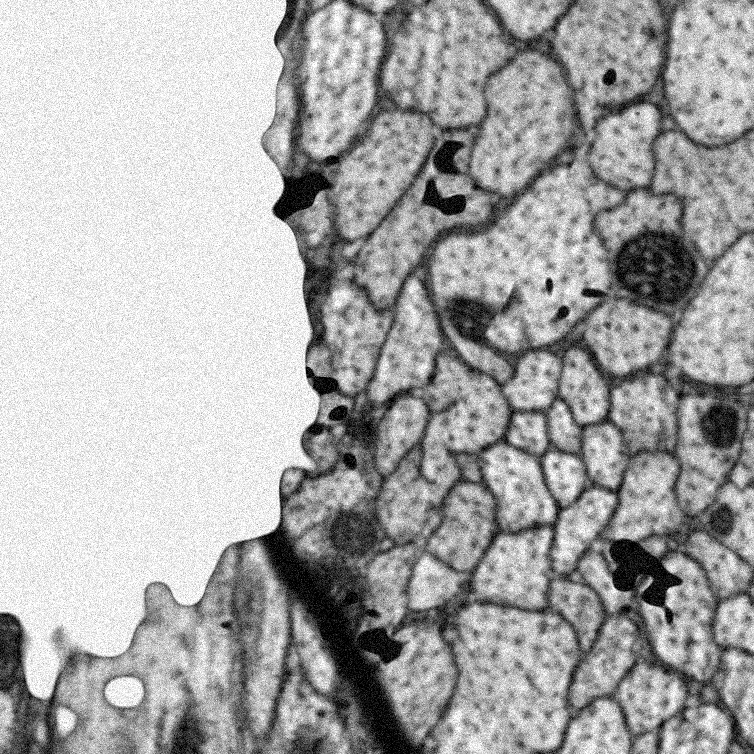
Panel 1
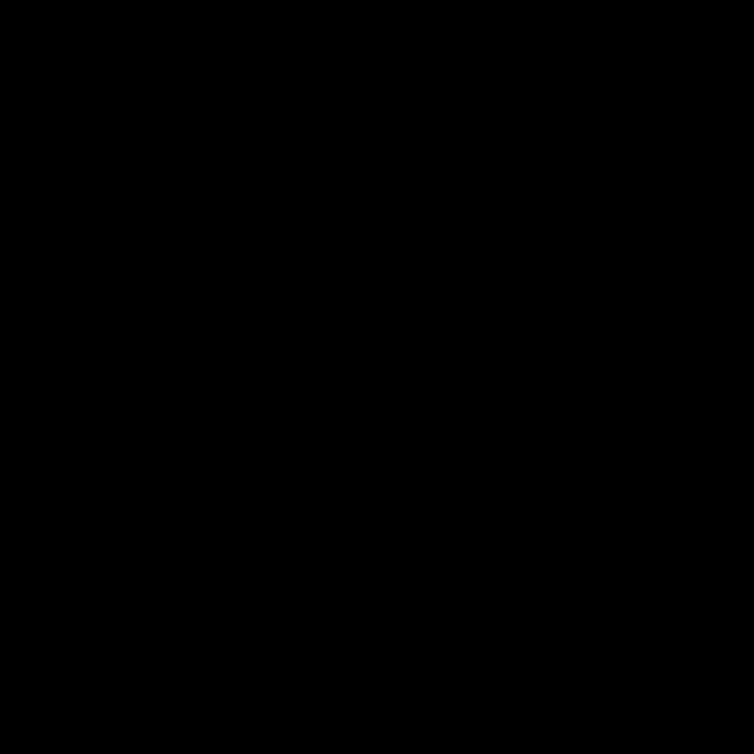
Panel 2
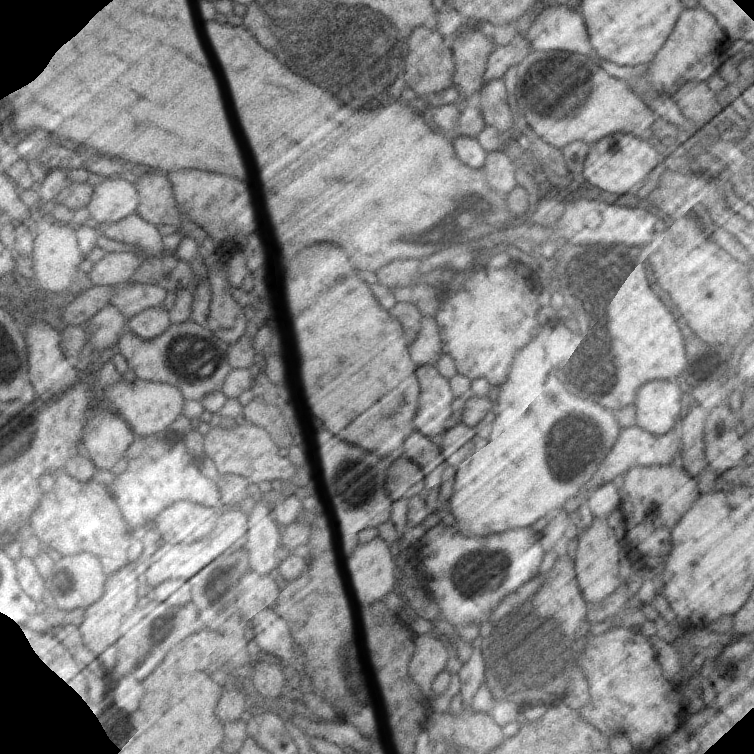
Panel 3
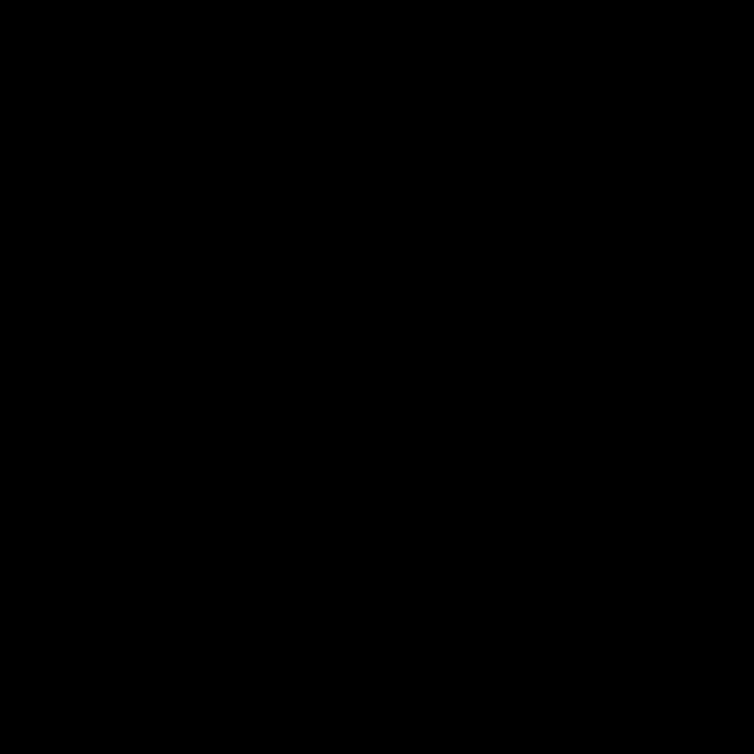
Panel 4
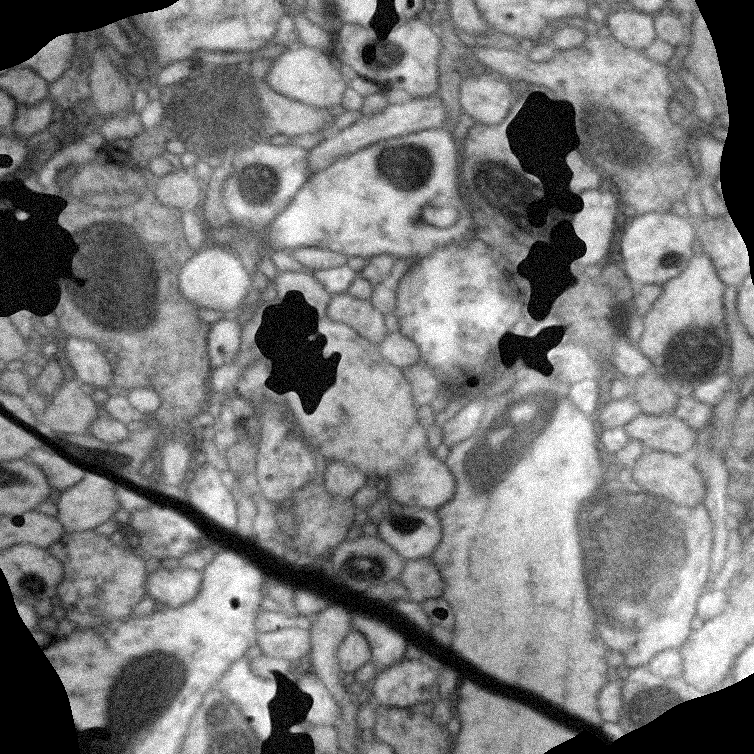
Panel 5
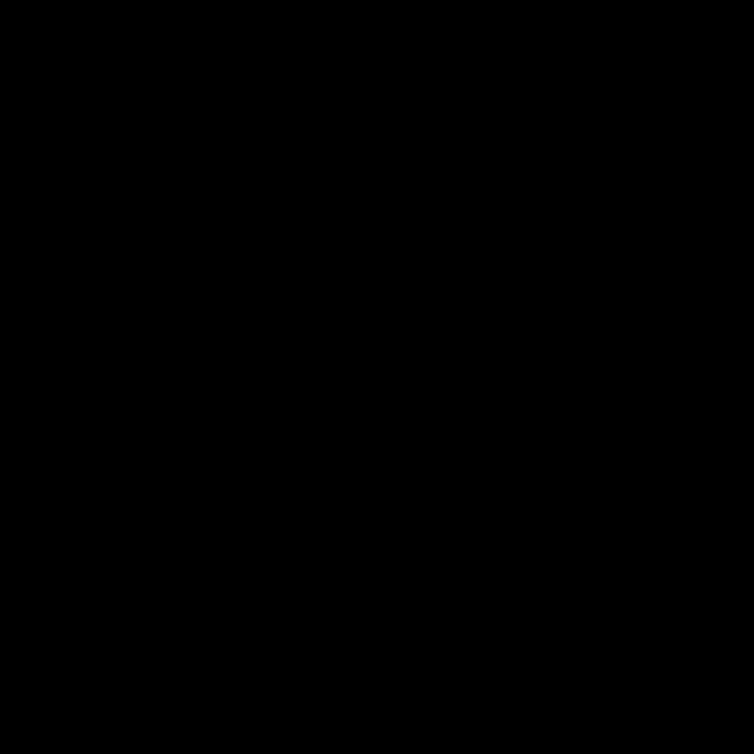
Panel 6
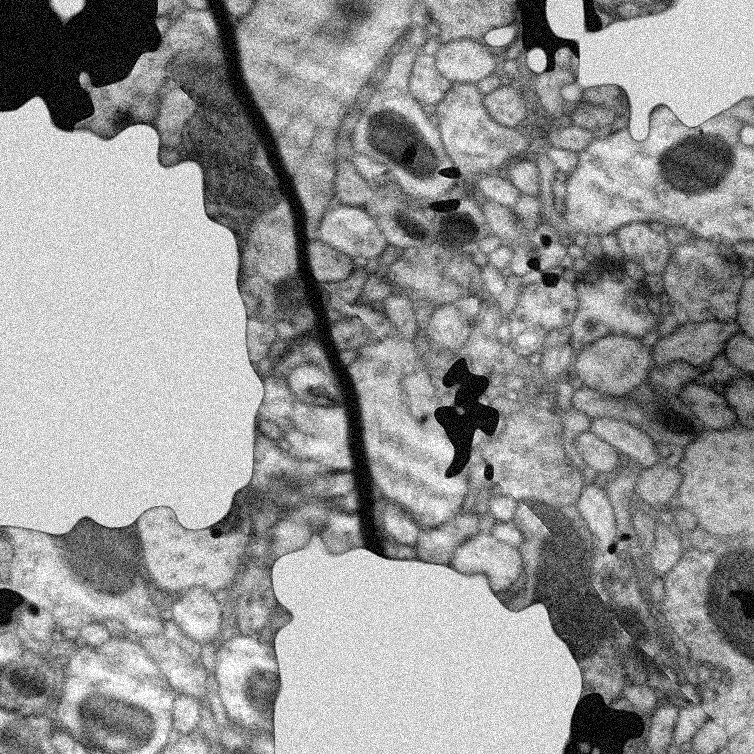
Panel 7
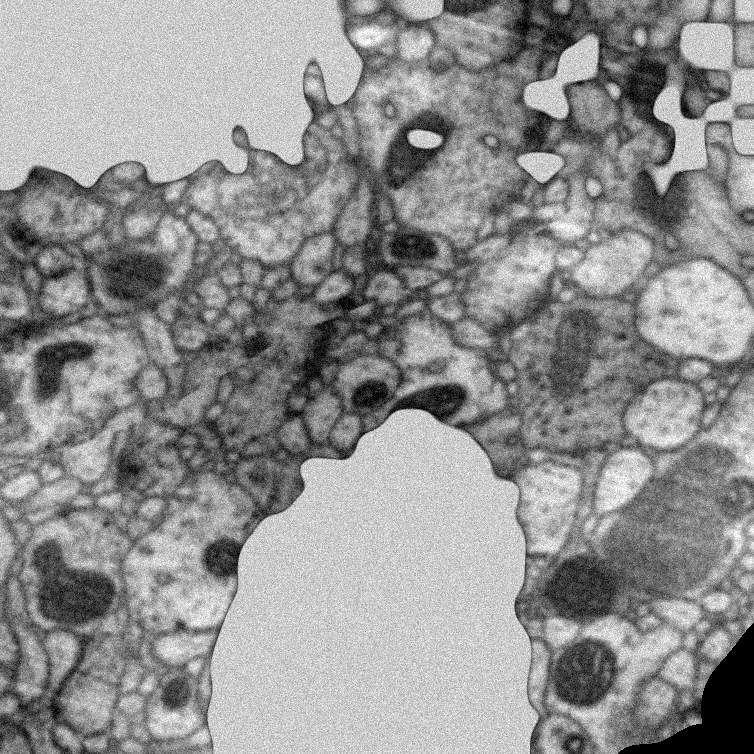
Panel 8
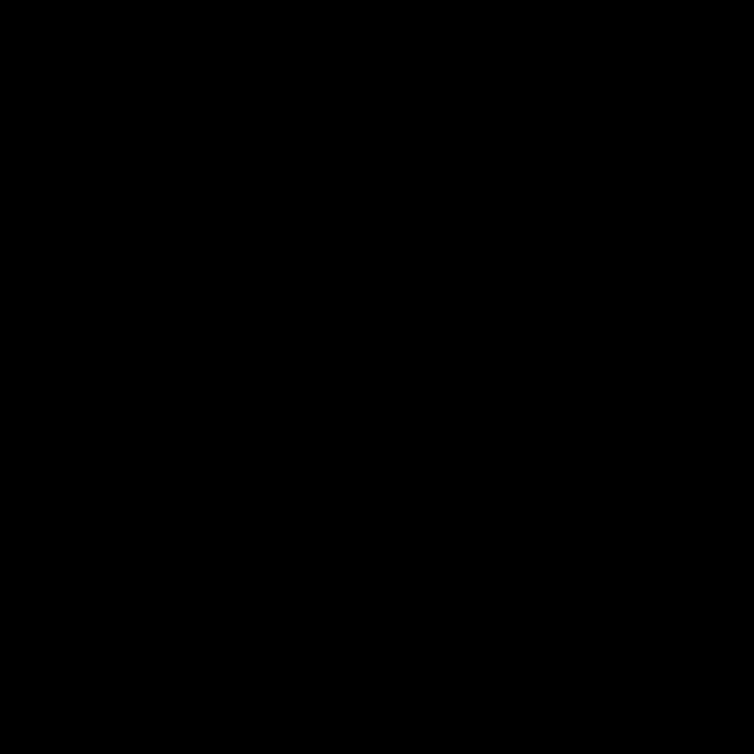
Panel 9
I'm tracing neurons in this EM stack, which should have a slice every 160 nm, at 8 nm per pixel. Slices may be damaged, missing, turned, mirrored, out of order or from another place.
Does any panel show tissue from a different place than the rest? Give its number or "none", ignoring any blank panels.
1

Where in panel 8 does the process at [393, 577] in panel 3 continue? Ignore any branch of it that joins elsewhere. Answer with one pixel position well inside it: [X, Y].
[185, 575]

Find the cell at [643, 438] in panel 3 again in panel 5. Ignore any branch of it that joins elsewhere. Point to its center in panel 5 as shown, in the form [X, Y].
[417, 114]

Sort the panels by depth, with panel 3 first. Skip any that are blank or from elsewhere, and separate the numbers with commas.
3, 5, 7, 8

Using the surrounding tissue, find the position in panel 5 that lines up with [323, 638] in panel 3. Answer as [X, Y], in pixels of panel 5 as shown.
[118, 334]

